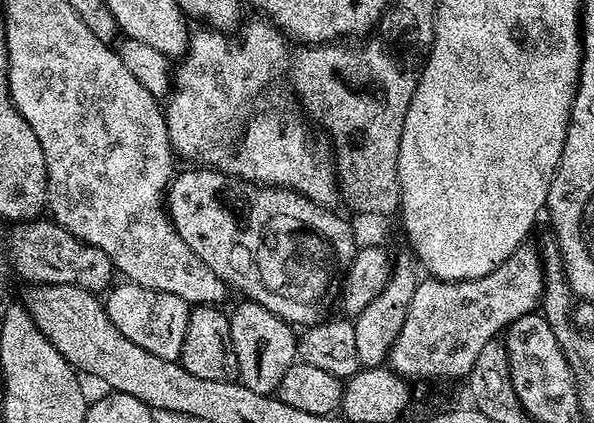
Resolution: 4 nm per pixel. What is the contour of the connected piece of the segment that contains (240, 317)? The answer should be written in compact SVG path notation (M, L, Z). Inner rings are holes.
M239 300L234 313L229 314L232 327L232 347L236 347L236 363L241 384L257 393L277 394L280 379L284 379L284 371L296 364L298 355L298 339L295 330L285 321L281 321L268 307L260 307L260 303Z

